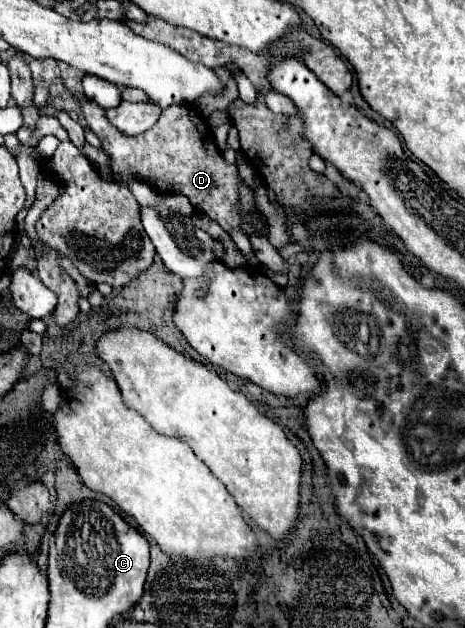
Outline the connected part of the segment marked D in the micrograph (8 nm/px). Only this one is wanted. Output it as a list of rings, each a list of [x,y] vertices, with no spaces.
[[[70,91],[70,95],[74,97],[74,101],[78,103],[78,107],[82,109],[82,115],[88,123],[88,127],[100,137],[102,147],[112,155],[112,171],[114,173],[126,173],[126,175],[134,175],[136,179],[144,181],[150,189],[154,191],[162,191],[162,193],[182,193],[190,199],[190,203],[194,205],[194,209],[198,213],[208,215],[210,219],[214,219],[222,229],[230,231],[234,225],[240,225],[240,217],[236,213],[238,209],[238,181],[236,181],[236,169],[234,165],[226,165],[222,153],[216,149],[214,141],[212,141],[212,133],[208,129],[208,125],[204,121],[200,121],[196,115],[198,111],[194,111],[192,107],[184,105],[174,105],[174,107],[166,107],[158,119],[158,123],[148,129],[146,133],[140,133],[136,137],[132,135],[122,135],[122,131],[114,129],[114,125],[106,119],[106,111],[102,107],[98,107],[94,101],[86,99],[84,93],[80,91]]]

